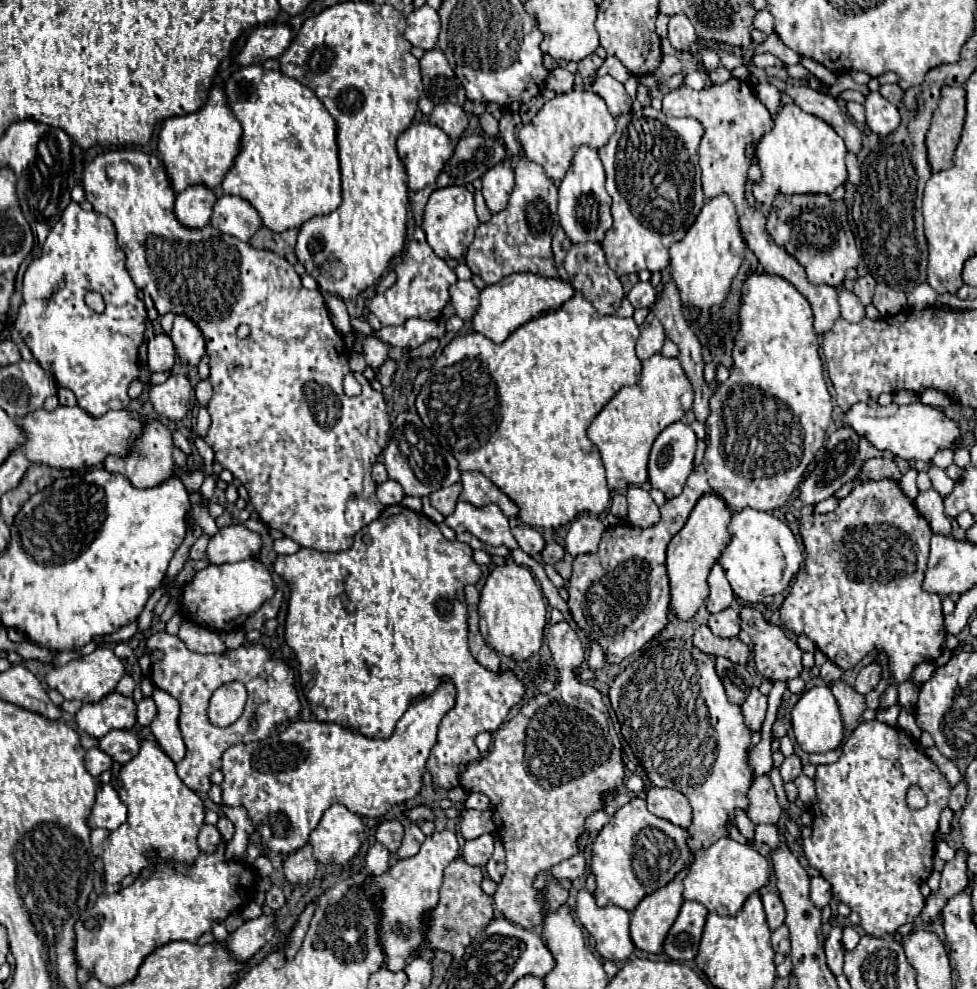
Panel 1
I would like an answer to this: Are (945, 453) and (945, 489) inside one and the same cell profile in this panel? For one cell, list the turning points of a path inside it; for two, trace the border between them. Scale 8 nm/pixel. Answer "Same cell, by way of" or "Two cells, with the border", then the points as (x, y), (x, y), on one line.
Two cells, with the border (932, 461), (934, 464), (936, 464), (936, 466), (938, 466), (938, 468), (945, 469)

